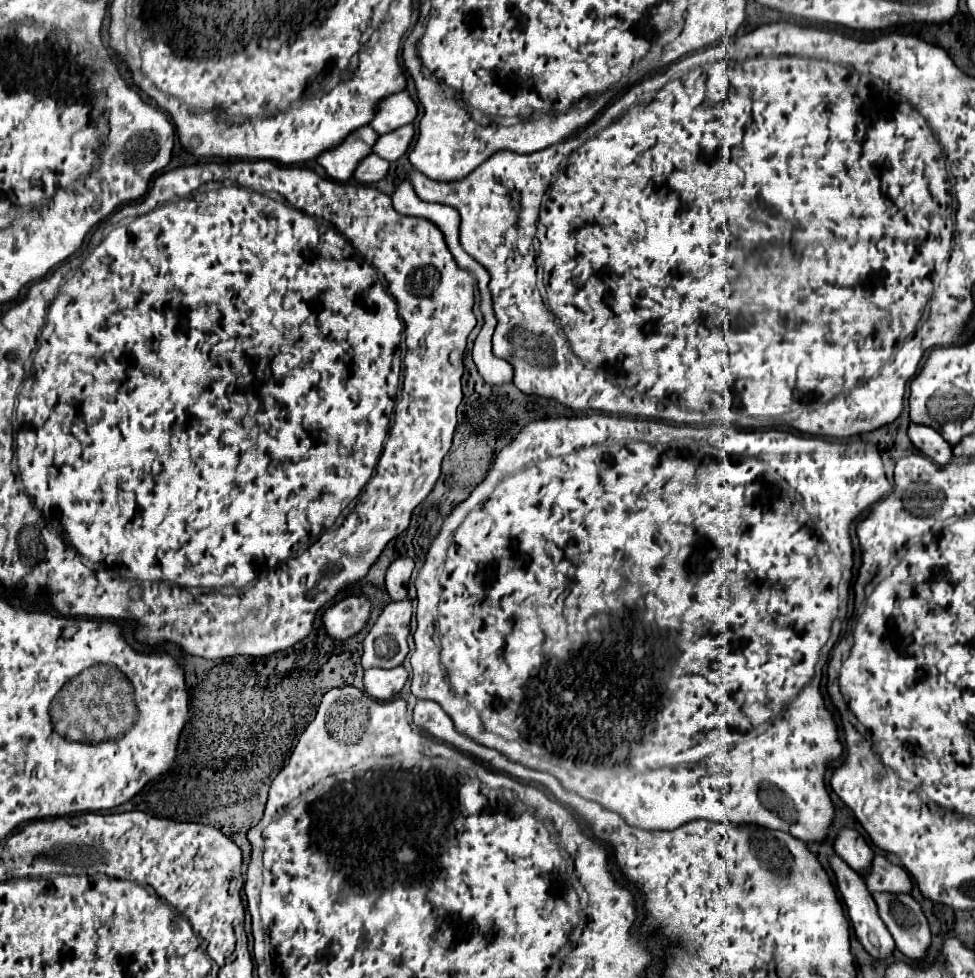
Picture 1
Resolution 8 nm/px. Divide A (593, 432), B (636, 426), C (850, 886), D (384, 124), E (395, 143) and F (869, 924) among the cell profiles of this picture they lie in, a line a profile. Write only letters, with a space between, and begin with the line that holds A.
A B
C F
D
E

